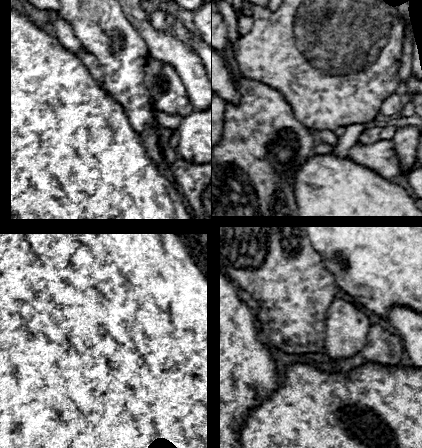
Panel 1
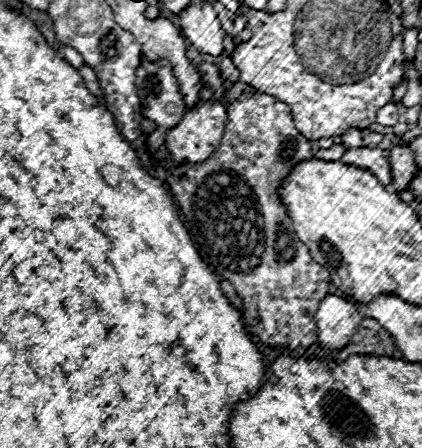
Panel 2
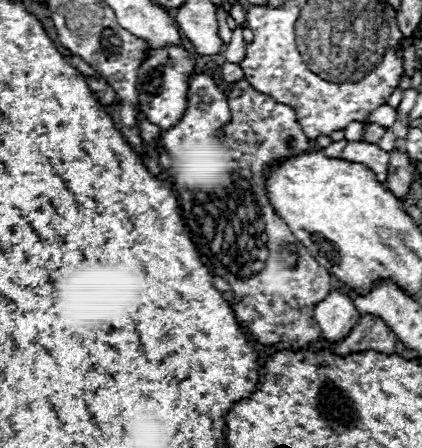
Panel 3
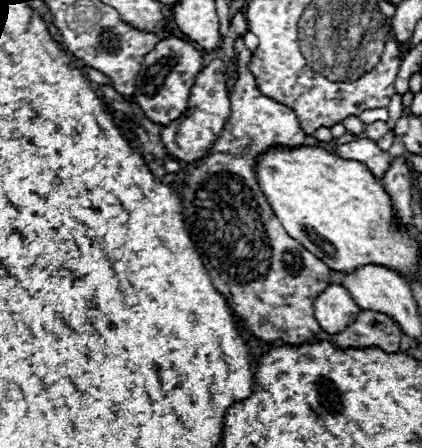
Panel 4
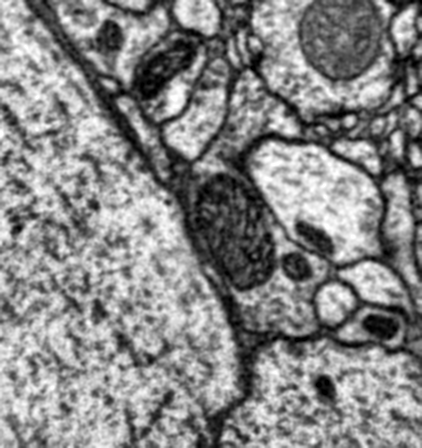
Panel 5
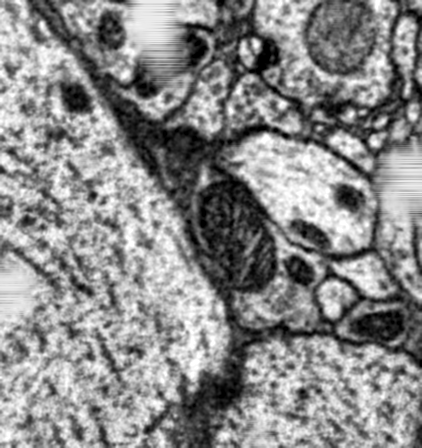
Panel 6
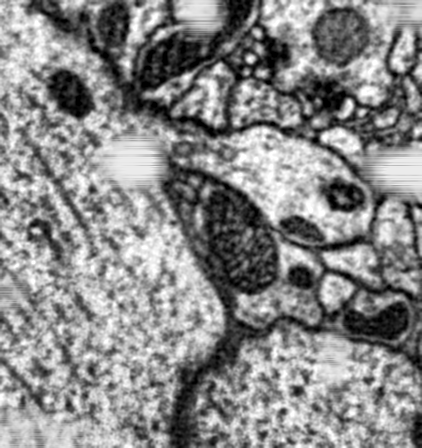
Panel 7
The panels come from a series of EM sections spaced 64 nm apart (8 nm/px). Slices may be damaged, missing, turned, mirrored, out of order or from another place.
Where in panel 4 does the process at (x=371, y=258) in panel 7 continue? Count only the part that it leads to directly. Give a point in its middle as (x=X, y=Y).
(x=375, y=287)

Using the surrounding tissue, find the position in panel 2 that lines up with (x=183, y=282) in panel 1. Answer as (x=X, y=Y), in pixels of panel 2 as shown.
(x=188, y=273)

